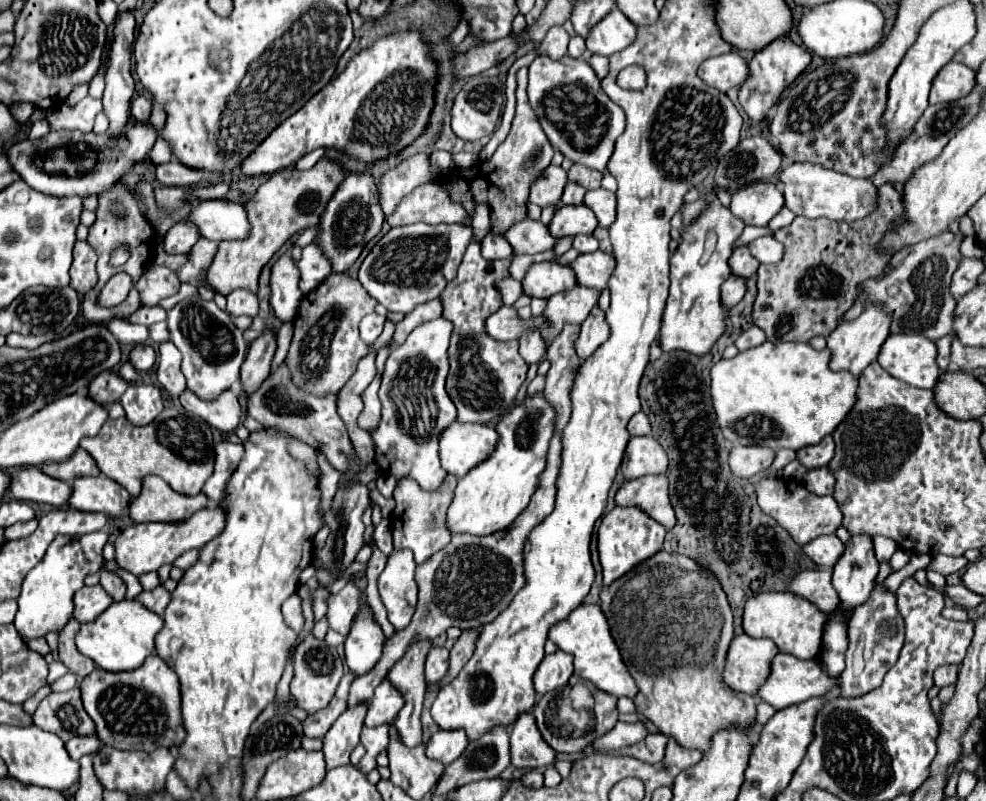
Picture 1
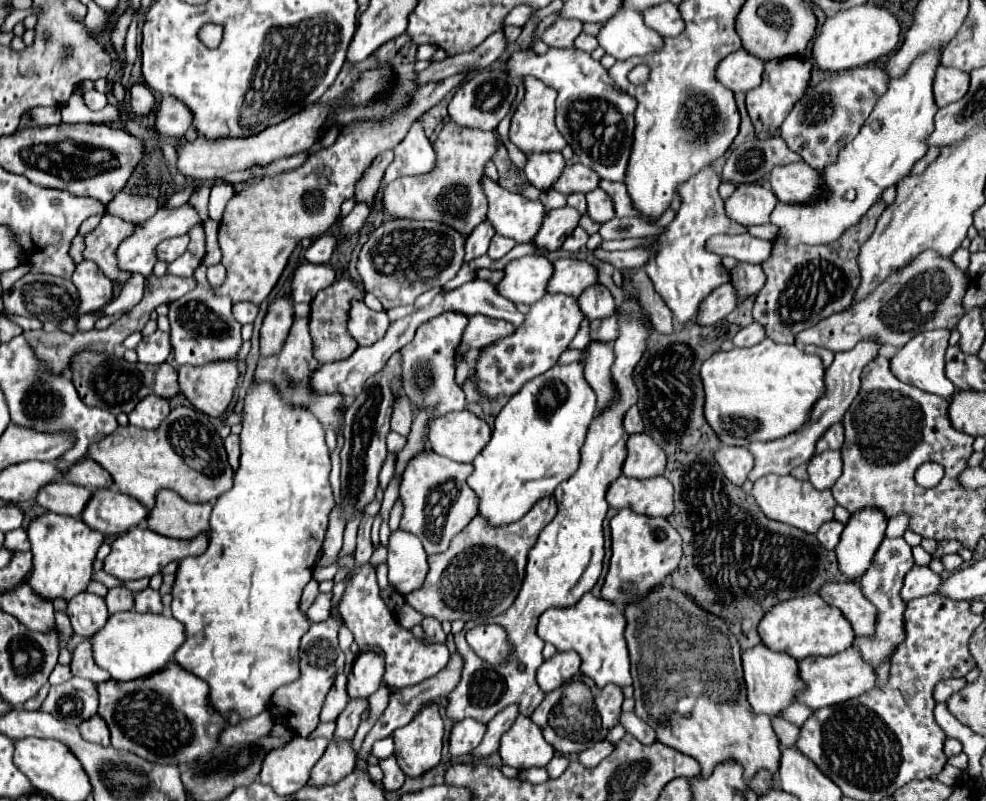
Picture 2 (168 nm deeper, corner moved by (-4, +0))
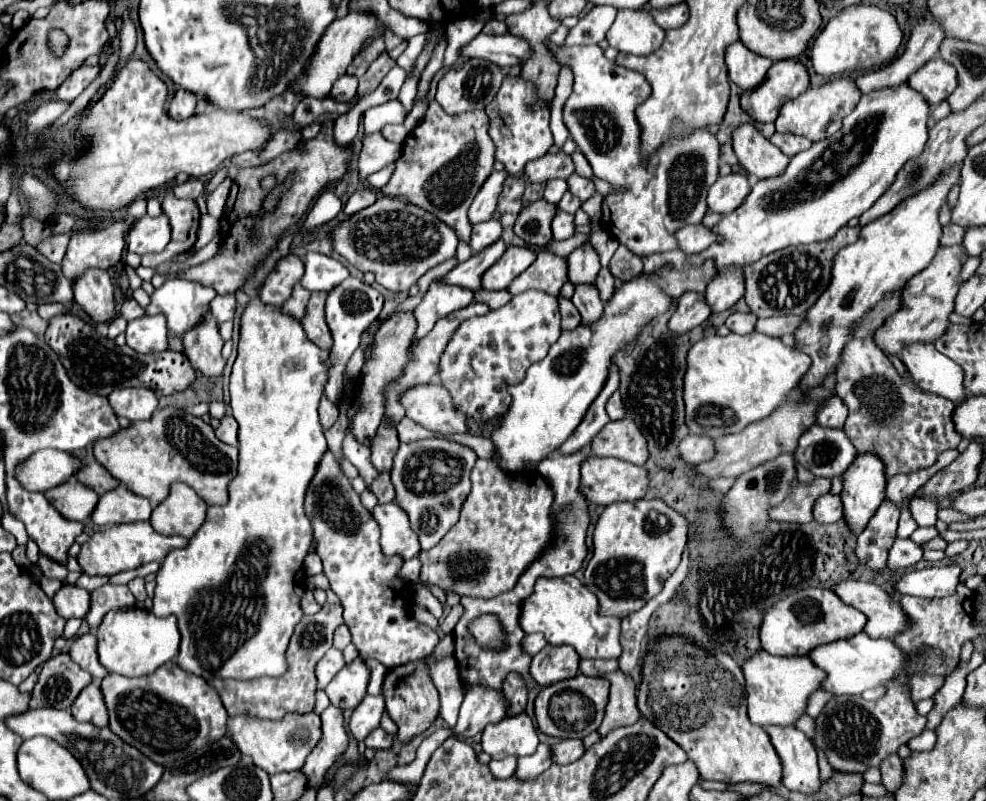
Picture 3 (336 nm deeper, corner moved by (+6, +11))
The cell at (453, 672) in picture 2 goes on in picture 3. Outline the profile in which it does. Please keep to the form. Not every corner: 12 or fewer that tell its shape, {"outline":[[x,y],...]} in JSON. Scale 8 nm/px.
{"outline":[[366,695],[354,709],[348,729],[362,741],[378,727],[382,695]]}

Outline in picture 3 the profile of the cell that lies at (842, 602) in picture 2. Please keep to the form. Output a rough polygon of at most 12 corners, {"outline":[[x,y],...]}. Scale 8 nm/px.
{"outline":[[842,581],[834,587],[844,603],[868,617],[874,639],[910,627],[900,601],[876,583]]}

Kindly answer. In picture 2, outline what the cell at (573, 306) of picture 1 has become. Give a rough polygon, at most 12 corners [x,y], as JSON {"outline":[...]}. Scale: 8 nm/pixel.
{"outline":[[546,294],[476,362],[494,400],[544,374],[576,336],[578,298]]}

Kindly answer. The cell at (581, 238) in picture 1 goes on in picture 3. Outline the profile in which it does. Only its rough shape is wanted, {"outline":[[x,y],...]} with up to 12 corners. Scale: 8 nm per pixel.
{"outline":[[556,209],[552,219],[554,239],[574,235],[574,215]]}

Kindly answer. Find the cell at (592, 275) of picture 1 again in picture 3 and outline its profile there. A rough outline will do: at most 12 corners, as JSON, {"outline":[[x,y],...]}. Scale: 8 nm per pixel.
{"outline":[[538,253],[508,291],[558,295],[568,281],[566,259]]}

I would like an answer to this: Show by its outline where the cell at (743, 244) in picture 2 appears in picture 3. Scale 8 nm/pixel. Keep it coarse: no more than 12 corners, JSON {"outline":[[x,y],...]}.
{"outline":[[704,225],[676,231],[684,253],[700,253],[716,243],[716,233]]}

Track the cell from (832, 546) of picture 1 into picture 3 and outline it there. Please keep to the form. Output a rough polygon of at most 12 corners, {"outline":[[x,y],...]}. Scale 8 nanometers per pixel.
{"outline":[[824,493],[814,503],[814,521],[836,523],[844,515],[842,501]]}

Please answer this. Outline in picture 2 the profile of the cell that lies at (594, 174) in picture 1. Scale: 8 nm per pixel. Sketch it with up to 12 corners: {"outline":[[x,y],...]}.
{"outline":[[584,164],[566,166],[554,190],[562,194],[598,188],[598,174]]}

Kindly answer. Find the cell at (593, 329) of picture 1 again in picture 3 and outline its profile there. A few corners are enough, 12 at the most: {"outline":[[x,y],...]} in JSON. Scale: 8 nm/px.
{"outline":[[590,241],[568,255],[568,279],[594,283],[600,267]]}

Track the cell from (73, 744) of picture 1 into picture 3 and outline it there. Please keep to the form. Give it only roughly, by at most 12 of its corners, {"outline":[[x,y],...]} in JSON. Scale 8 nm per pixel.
{"outline":[[98,683],[74,699],[76,721],[108,725],[108,709]]}

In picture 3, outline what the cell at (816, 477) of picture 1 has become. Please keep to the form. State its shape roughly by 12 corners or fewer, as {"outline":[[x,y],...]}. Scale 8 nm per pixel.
{"outline":[[814,423],[794,457],[832,479],[856,459],[844,429]]}

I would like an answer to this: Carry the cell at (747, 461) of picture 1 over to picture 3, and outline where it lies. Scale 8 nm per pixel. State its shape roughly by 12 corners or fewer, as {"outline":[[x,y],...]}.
{"outline":[[704,435],[680,441],[678,455],[688,465],[712,459],[714,441]]}

